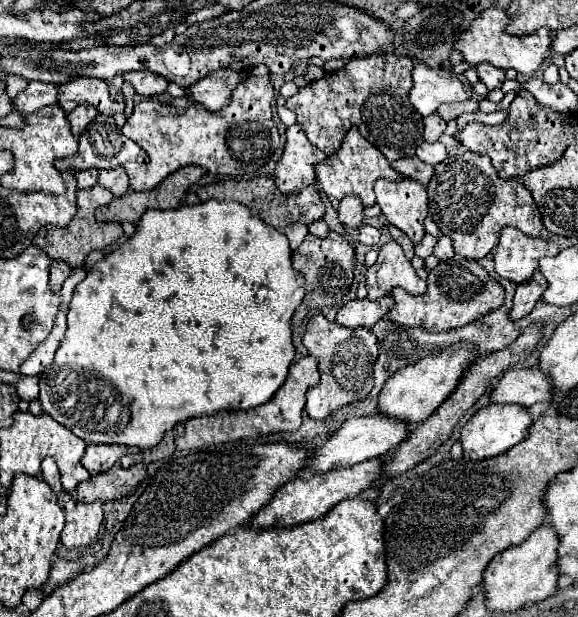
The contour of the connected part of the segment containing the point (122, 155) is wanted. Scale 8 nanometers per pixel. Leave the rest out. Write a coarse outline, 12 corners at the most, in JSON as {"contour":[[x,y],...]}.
{"contour":[[97,114],[71,170],[113,170],[147,154]]}

